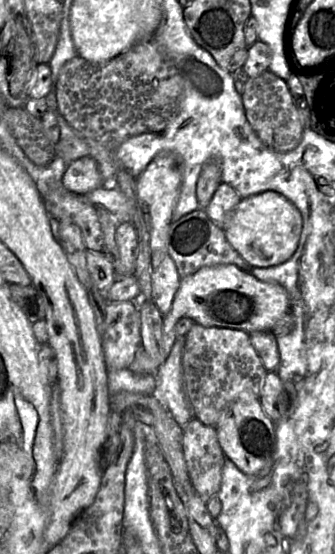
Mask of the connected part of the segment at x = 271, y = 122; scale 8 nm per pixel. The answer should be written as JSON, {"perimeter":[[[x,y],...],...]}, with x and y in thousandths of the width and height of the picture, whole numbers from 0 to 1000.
{"perimeter":[[[806,126],[743,141],[722,170],[737,217],[773,247],[806,269],[836,276],[878,271],[899,256],[904,226],[854,144]]]}

